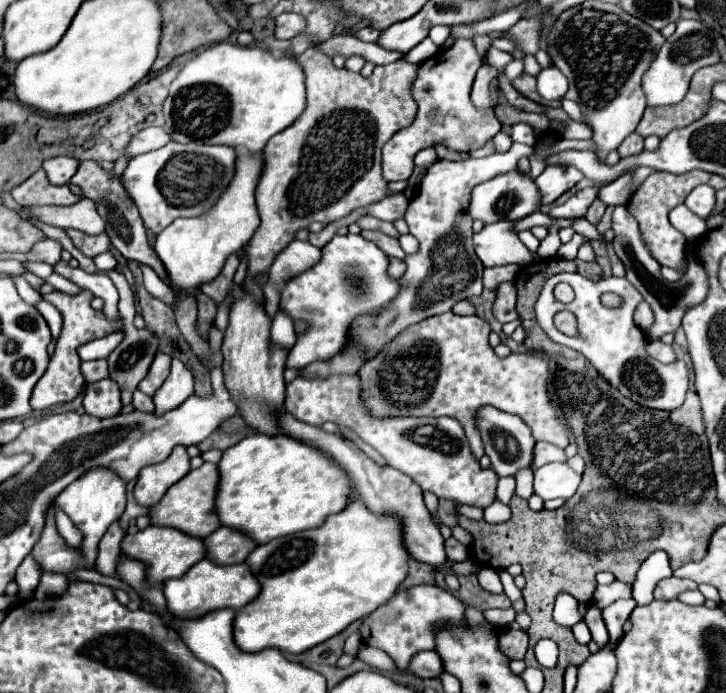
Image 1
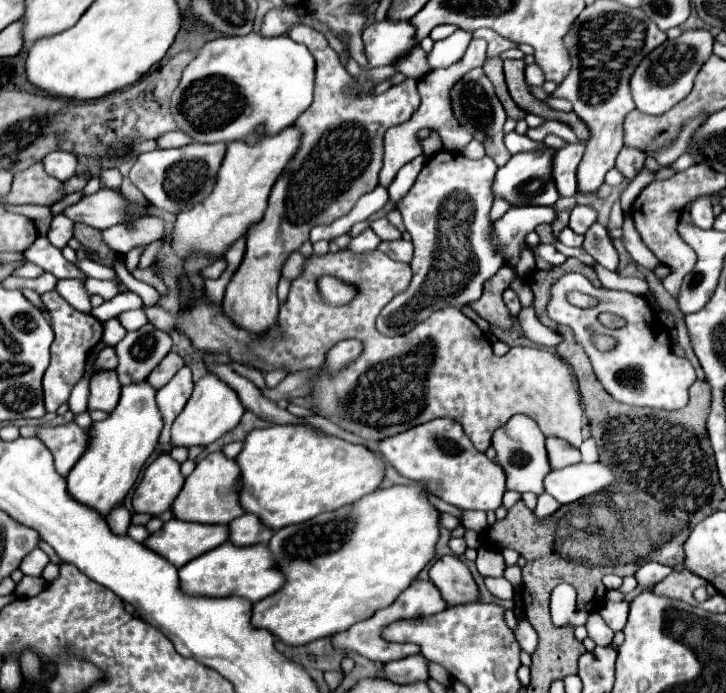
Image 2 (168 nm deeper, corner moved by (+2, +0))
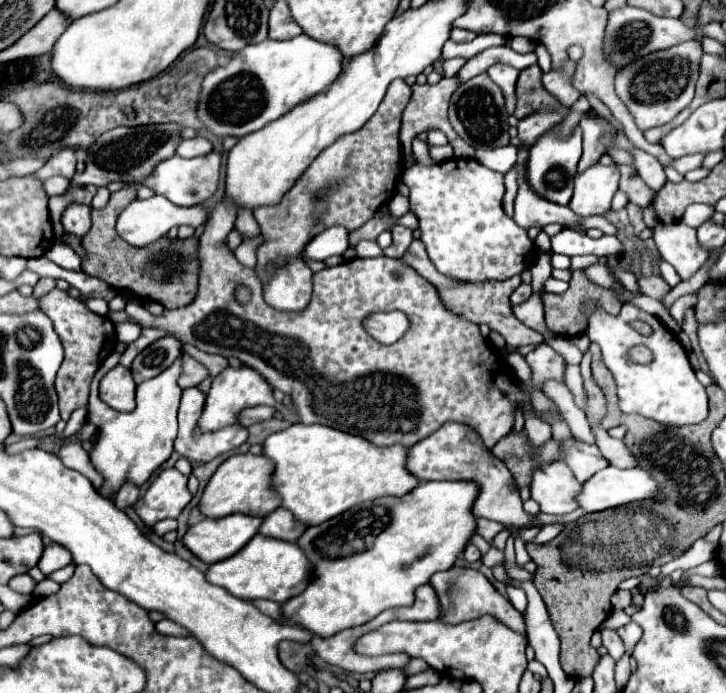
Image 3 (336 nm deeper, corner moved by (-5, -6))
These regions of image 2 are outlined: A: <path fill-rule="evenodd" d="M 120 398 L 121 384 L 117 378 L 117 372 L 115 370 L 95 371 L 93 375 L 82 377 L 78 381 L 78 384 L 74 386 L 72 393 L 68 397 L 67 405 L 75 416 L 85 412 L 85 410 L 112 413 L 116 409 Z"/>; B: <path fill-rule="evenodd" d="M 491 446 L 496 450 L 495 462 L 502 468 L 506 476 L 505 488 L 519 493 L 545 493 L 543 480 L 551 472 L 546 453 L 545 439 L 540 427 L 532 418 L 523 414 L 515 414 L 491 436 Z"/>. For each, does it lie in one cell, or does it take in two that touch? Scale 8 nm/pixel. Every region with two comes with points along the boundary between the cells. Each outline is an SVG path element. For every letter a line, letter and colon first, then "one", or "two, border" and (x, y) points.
A: two, border (89, 376), (88, 393), (87, 409)
B: one

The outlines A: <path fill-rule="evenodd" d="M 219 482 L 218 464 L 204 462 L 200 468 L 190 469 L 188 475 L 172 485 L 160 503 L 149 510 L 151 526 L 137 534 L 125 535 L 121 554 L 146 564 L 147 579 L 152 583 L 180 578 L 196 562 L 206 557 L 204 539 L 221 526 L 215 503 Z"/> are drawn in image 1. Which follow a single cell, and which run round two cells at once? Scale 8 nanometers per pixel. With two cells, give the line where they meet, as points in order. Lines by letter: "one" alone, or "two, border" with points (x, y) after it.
A: two, border (151, 525), (176, 527), (188, 534), (196, 535), (203, 539)

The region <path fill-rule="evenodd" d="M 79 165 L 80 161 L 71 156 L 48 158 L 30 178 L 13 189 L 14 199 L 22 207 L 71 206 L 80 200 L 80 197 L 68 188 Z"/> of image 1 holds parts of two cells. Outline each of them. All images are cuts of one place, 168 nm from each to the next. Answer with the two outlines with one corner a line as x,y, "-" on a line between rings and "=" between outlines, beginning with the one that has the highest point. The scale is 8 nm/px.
54,156
44,161
41,167
52,184
63,186
69,184
79,165
80,161
71,156
=
42,167
34,172
30,178
16,186
12,193
14,199
22,207
37,207
47,205
71,206
80,200
68,188
69,184
58,186
52,184

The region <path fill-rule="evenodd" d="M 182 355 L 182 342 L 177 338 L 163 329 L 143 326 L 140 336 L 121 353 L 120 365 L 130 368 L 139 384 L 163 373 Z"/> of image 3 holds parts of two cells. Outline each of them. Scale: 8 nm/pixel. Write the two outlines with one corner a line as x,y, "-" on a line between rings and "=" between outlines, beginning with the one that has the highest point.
153,326
141,327
140,336
135,339
134,342
130,342
126,350
121,353
120,365
124,368
130,368
133,359
143,352
147,346
151,345
152,342
157,342
157,340
168,336
170,336
170,333
167,333
167,331
163,329
=
172,335
152,342
133,359
130,366
132,378
139,384
163,373
177,357
182,356
182,342

